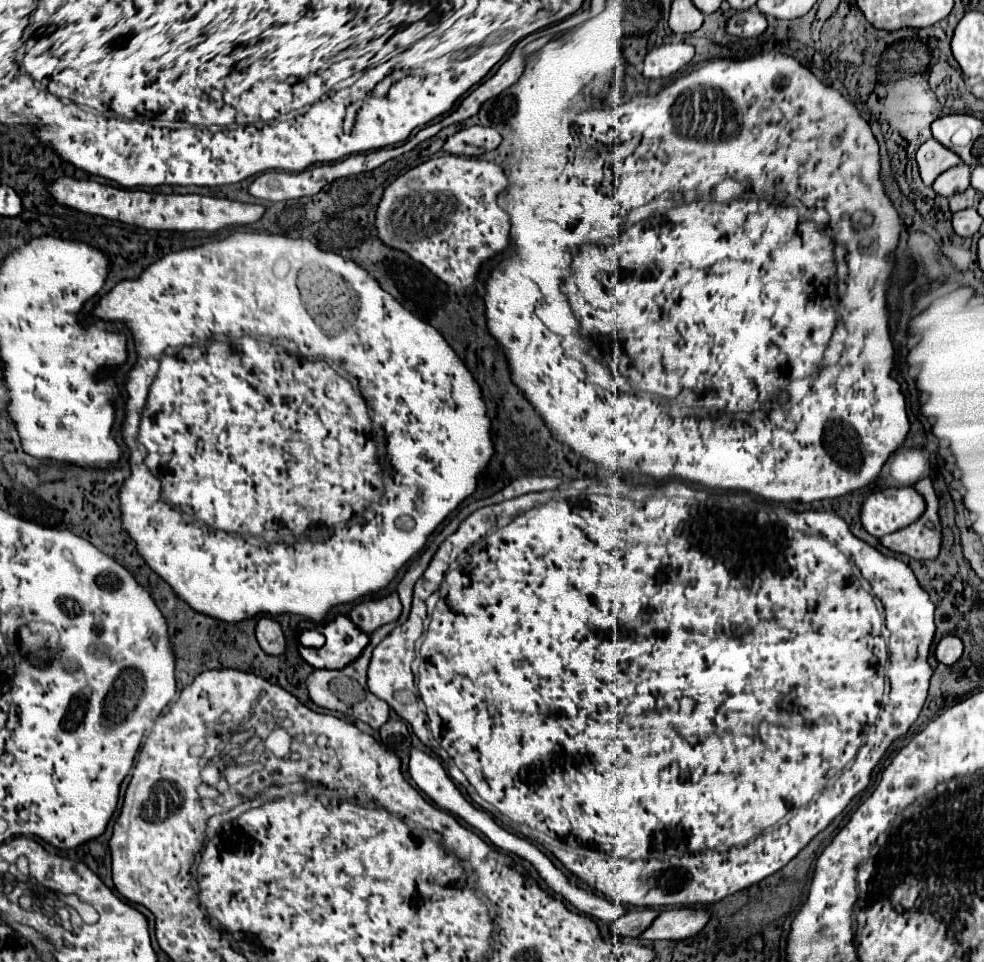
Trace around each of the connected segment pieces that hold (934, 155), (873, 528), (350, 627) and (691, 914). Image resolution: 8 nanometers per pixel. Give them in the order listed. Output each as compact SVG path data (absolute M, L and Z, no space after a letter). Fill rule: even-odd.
M930 138L926 140L918 152L916 152L916 162L920 168L920 176L924 180L926 186L930 186L944 170L958 166L962 160L960 156L956 156L952 150L944 148L938 140Z
M888 488L870 494L860 508L860 522L868 534L882 538L920 518L926 504L912 488Z
M338 614L334 620L318 624L316 630L320 630L326 636L326 644L318 648L300 648L300 656L312 666L312 668L328 668L338 670L354 662L360 652L368 644L368 634L360 632L356 624L348 620L348 616Z
M668 908L662 910L656 920L646 928L644 934L640 934L640 940L684 940L688 936L694 936L704 928L708 922L706 910L692 910L692 908Z

